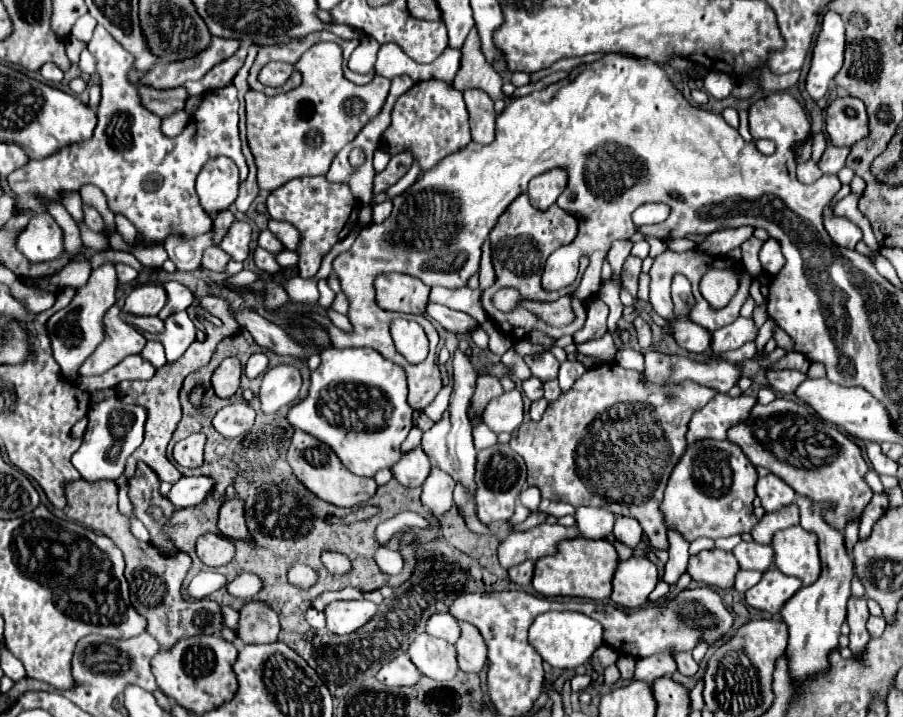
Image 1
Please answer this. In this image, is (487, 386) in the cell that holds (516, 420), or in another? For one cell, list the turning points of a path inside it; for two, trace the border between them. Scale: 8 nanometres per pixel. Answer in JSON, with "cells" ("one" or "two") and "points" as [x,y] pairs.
{"cells":"two","points":[[479,419],[486,404],[492,398],[498,397],[505,392]]}

